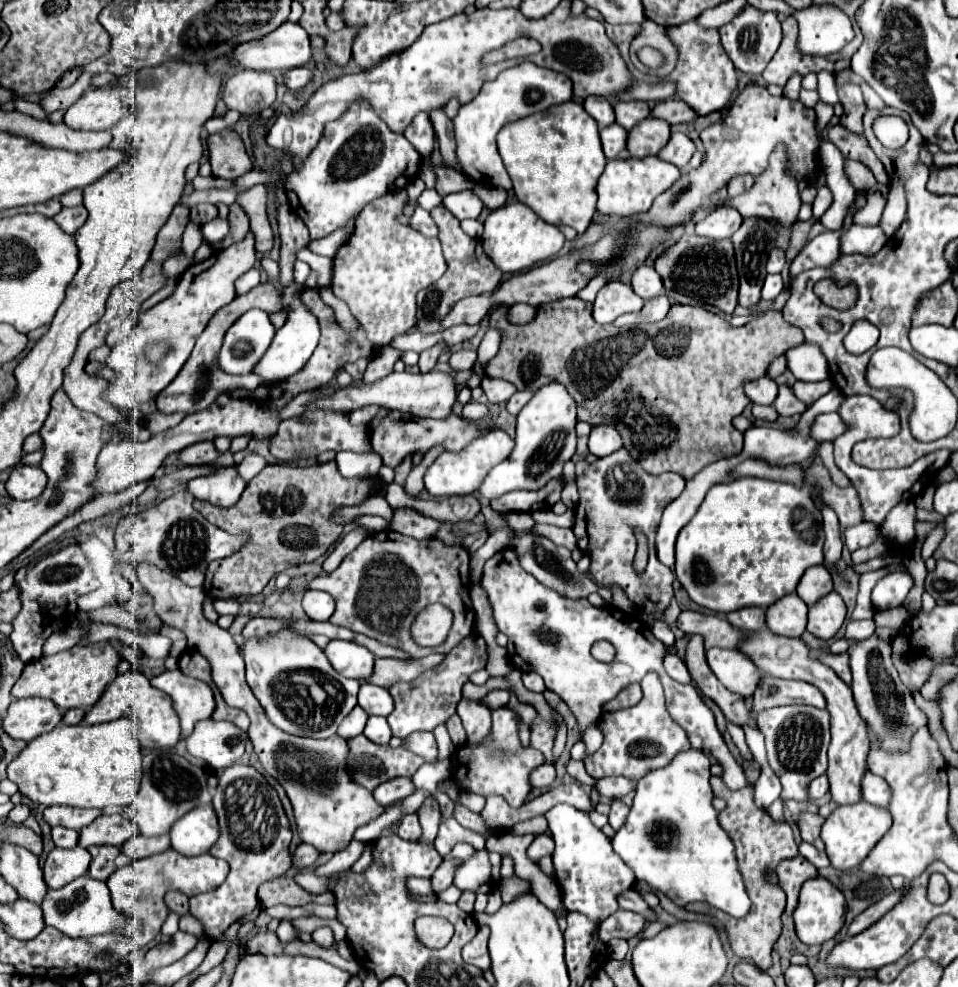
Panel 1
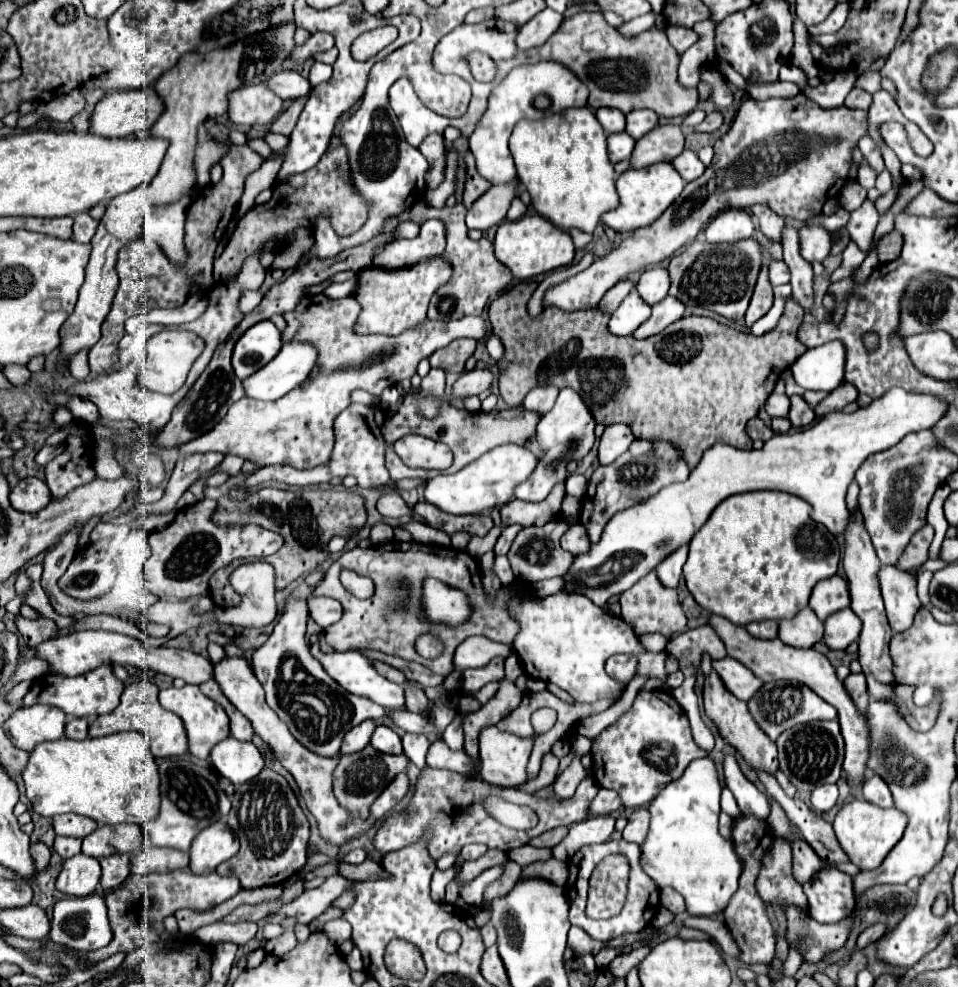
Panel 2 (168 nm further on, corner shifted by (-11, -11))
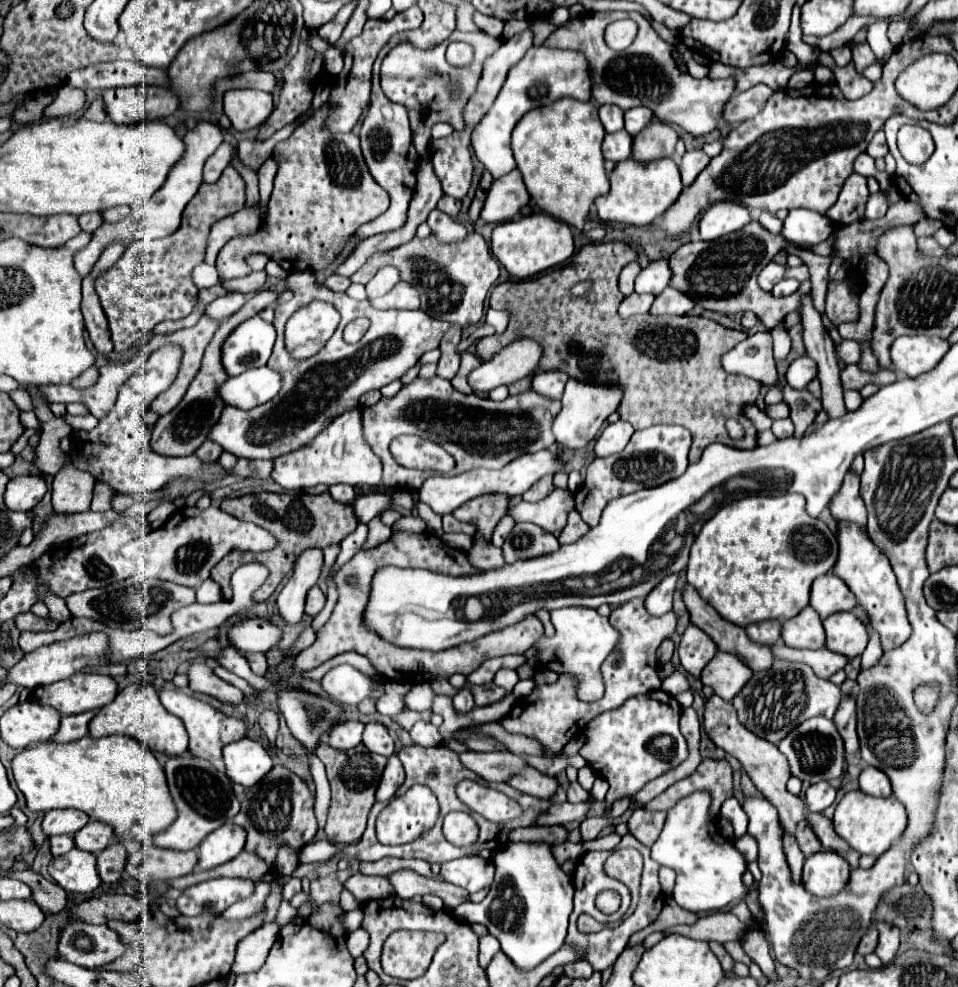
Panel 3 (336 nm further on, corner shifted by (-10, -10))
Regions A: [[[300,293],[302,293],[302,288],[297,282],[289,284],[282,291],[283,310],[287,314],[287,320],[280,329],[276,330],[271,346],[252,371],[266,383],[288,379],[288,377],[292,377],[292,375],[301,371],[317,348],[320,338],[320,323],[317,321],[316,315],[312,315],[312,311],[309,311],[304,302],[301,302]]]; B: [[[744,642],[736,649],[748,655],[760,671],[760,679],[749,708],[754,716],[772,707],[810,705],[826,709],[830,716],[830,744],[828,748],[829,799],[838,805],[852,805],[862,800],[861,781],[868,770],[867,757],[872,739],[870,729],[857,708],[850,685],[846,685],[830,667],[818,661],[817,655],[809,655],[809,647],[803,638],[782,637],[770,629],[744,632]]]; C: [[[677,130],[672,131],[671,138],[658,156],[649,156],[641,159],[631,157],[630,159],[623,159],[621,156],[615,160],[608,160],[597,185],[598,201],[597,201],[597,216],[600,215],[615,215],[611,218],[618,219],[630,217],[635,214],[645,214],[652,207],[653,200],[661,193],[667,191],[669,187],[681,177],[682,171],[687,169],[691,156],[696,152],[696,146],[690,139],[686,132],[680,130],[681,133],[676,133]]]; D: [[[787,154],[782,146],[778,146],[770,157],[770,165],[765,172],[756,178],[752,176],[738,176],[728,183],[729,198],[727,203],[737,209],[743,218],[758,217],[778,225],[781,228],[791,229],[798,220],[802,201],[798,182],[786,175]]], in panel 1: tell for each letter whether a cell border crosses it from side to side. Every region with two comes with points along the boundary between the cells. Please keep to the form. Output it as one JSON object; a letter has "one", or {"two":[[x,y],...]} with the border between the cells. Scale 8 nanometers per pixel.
{"A":"one","B":{"two":[[761,675],[763,673],[782,678],[804,680],[812,684],[822,694],[826,707]]},"C":{"two":[[658,155],[663,160],[674,164],[681,171]]},"D":{"two":[[754,178],[751,186],[741,194],[729,198]]}}

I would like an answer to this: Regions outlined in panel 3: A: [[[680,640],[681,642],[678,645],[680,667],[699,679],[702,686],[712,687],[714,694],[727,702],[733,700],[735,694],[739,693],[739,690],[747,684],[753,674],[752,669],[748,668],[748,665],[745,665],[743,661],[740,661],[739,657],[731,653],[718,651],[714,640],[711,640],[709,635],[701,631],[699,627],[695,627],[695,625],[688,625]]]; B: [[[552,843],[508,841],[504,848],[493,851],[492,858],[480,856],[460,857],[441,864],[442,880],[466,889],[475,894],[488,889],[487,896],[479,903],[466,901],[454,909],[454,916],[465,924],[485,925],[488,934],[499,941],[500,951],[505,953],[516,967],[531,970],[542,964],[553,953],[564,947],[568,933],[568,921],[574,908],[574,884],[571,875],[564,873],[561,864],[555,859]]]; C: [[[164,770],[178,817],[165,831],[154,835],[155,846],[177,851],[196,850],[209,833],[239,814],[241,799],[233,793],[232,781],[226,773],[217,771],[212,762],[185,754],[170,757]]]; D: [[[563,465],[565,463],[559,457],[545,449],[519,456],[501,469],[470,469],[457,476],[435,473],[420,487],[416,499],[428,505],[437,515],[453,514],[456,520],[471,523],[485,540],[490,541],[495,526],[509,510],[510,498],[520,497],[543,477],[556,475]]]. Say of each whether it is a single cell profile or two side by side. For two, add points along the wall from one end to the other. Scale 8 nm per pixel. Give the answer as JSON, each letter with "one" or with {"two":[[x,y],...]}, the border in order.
{"A":{"two":[[717,649],[700,671],[699,678]]},"B":{"two":[[492,858],[494,870],[489,888]]},"C":"one","D":{"two":[[510,497],[502,492],[486,492],[461,504],[453,513]]}}

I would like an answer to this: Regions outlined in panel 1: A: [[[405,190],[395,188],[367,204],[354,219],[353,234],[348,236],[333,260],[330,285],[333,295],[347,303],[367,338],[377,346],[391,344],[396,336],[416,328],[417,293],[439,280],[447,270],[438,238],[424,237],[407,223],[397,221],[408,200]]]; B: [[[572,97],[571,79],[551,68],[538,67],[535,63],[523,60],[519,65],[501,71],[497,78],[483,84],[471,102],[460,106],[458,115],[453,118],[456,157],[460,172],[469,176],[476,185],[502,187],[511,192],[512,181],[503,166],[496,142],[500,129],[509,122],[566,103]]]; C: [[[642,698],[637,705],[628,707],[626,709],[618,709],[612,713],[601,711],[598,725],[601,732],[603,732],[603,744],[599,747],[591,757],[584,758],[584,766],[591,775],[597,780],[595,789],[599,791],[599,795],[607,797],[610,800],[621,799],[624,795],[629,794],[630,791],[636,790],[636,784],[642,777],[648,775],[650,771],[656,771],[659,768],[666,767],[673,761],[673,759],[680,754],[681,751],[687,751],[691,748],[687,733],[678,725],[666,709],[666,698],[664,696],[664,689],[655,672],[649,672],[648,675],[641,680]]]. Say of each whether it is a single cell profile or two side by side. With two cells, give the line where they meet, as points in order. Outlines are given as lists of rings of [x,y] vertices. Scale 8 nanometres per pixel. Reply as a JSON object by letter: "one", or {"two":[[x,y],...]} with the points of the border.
{"A":"one","B":"one","C":{"two":[[596,779],[610,775],[619,775],[625,776],[636,783]]}}

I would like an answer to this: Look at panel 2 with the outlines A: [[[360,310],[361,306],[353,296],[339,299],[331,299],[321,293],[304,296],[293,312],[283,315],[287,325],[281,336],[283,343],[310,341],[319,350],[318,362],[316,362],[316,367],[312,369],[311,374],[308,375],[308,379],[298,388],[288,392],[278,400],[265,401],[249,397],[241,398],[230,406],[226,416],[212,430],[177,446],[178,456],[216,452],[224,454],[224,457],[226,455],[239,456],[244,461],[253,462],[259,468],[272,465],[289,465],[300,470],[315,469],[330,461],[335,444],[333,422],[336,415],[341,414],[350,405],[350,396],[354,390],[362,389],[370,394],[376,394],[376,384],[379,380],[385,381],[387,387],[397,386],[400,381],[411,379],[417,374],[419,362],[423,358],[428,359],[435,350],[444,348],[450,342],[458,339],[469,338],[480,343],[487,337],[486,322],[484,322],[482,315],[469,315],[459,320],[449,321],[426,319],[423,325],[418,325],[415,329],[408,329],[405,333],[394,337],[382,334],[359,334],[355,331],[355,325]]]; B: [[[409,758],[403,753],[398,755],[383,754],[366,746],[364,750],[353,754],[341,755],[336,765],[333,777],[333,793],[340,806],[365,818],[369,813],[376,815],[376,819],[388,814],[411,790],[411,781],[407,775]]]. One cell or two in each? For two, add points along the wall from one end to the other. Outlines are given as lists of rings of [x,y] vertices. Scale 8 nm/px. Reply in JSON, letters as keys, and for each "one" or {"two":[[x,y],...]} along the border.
{"A":"one","B":{"two":[[406,774],[400,773],[382,791],[371,804],[370,811]]}}

